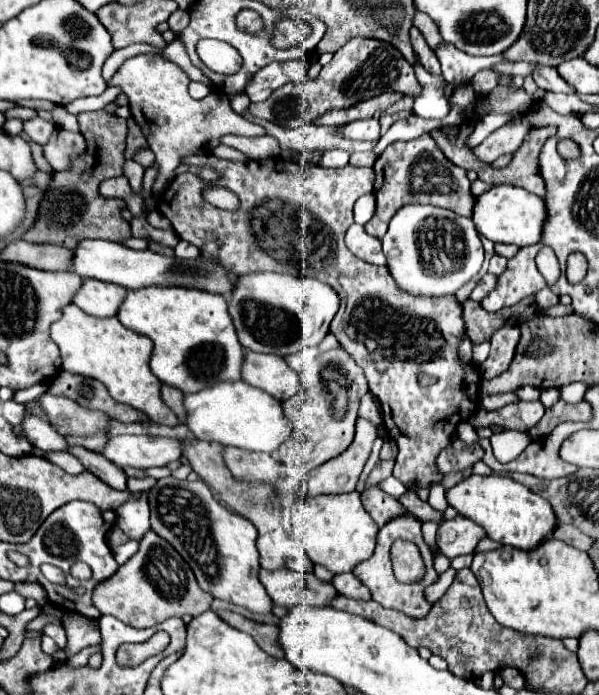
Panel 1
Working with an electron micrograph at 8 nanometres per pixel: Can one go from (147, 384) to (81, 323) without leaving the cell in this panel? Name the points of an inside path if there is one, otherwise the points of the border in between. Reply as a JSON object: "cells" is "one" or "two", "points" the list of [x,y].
{"cells":"one","points":[[115,361]]}

